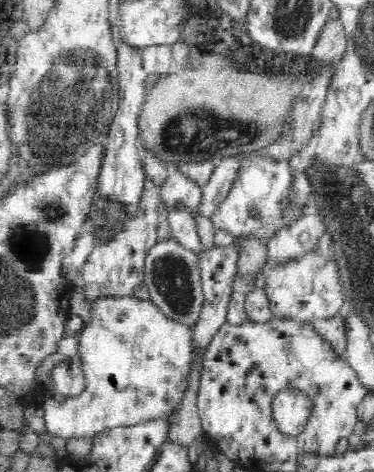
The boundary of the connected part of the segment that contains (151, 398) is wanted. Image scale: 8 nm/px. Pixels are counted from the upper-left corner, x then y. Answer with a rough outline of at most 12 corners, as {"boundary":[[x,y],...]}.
{"boundary":[[102,292],[76,345],[85,385],[42,405],[46,433],[167,419],[197,329]]}

